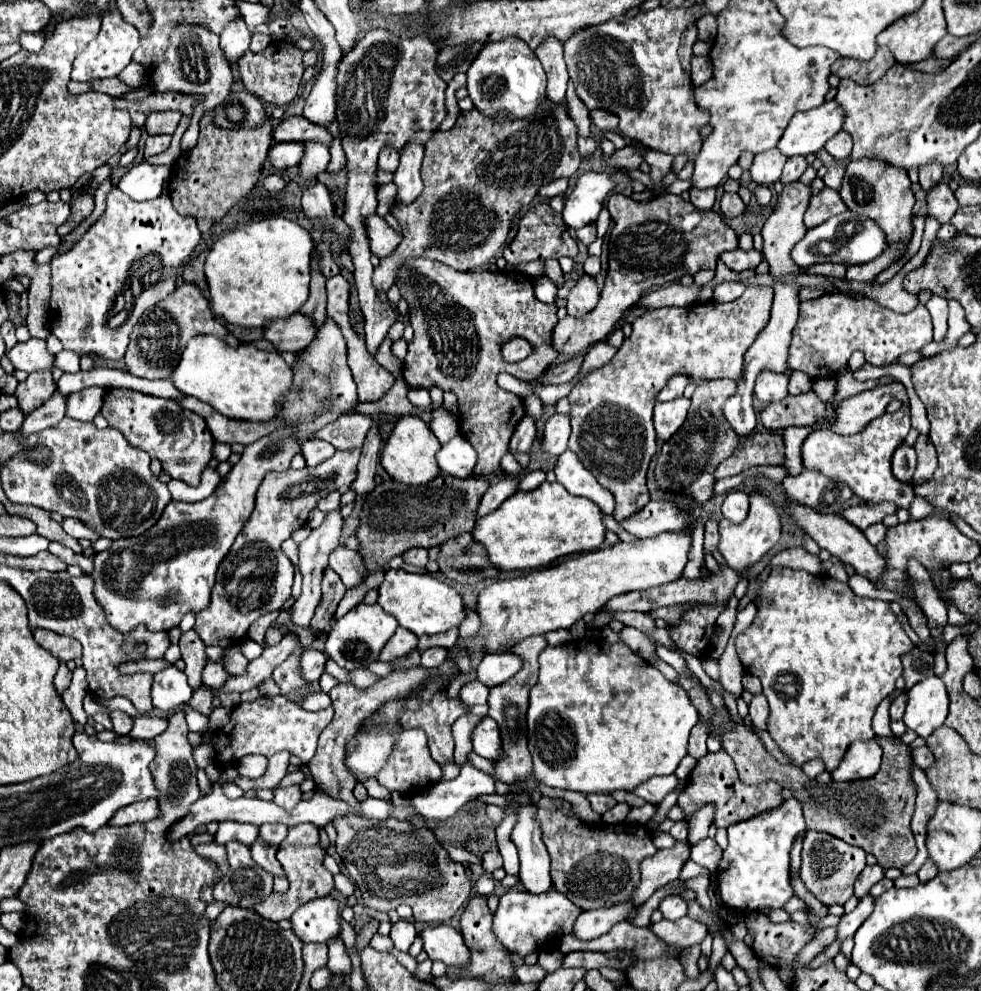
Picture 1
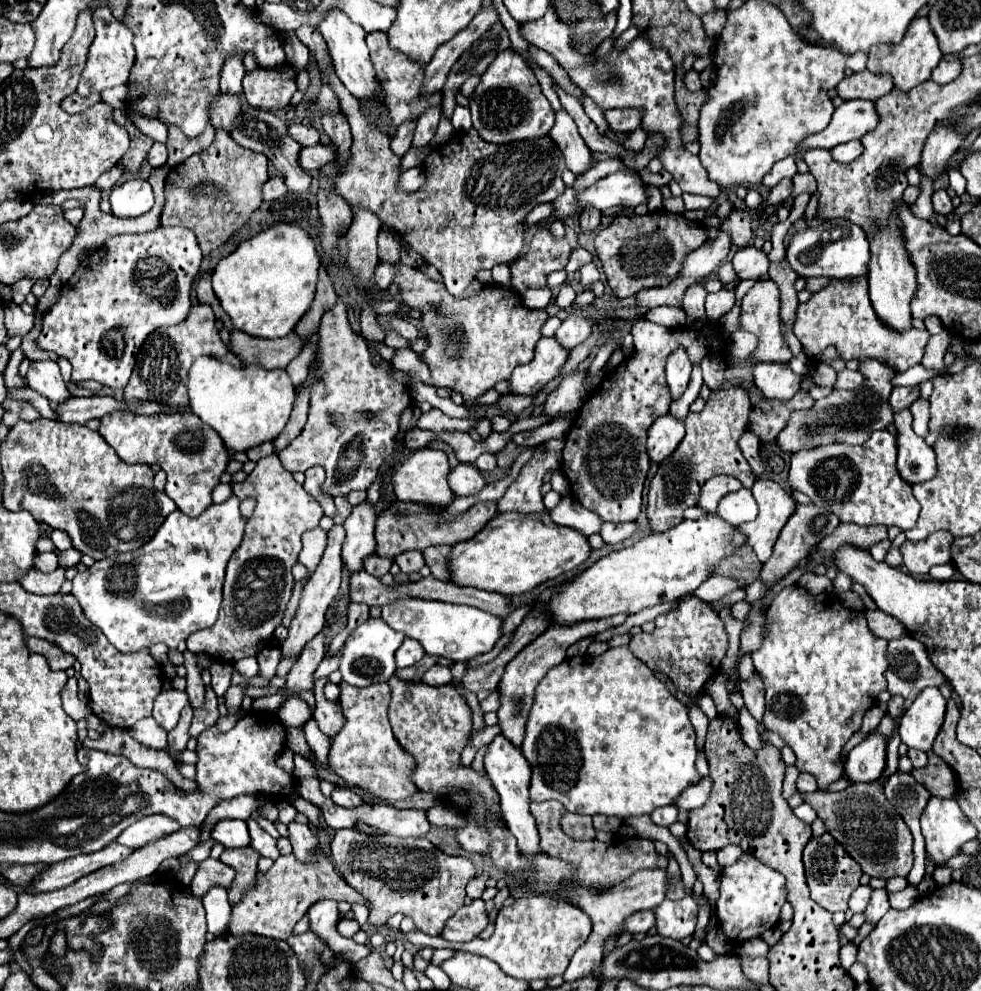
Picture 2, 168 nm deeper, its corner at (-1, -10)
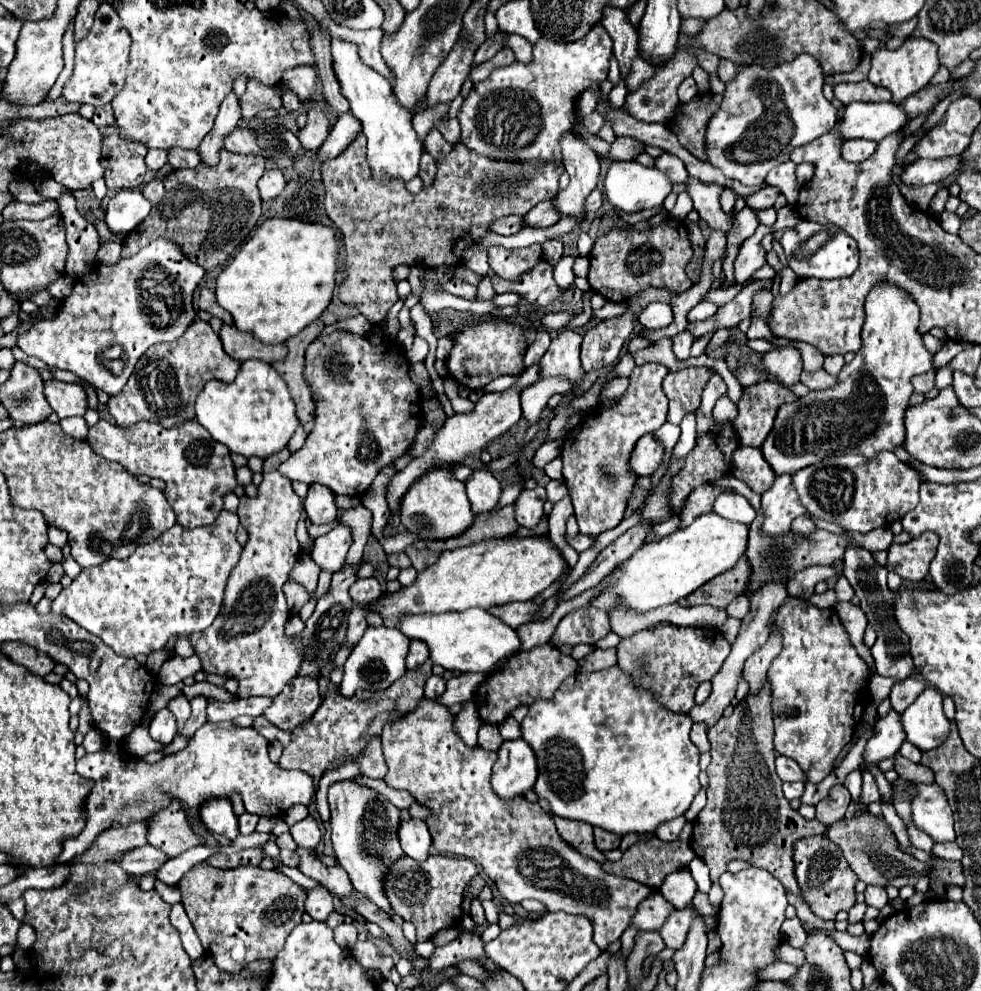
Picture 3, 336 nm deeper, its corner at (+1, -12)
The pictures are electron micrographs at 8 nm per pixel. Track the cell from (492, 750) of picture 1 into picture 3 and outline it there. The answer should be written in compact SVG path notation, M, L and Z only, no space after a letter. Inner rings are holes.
M524 740L504 742L492 770L492 788L500 798L508 800L524 794L536 782L538 766L534 750Z

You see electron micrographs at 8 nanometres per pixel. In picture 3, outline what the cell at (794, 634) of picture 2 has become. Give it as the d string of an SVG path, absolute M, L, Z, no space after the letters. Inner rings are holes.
M786 598L786 604L780 608L776 618L784 648L770 664L770 684L772 684L772 708L774 708L774 750L778 754L788 756L798 762L798 766L806 772L808 782L822 782L834 766L834 760L842 752L842 748L852 740L856 724L862 720L864 708L868 704L868 664L856 654L856 648L850 644L846 630L840 624L840 618L834 608L822 610L806 604L802 598Z

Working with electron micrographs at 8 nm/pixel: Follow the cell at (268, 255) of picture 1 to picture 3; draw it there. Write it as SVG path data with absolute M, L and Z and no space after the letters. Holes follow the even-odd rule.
M270 218L242 246L236 258L222 270L216 280L218 304L228 310L242 332L252 332L264 344L280 344L314 322L330 304L338 272L336 232L324 224L300 222L294 218Z

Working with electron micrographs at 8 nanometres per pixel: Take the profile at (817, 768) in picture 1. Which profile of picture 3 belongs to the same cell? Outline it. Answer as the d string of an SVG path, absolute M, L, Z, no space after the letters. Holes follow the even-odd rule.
M788 782L788 784L784 784L784 796L788 800L800 798L802 792L804 792L804 782Z

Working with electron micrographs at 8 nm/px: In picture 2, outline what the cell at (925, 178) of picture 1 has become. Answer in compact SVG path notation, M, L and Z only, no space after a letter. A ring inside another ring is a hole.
M940 124L930 134L922 150L922 164L920 164L922 174L928 176L930 180L936 180L938 176L942 176L944 166L948 164L948 158L952 158L952 154L958 150L962 140L964 136L956 134L950 124Z

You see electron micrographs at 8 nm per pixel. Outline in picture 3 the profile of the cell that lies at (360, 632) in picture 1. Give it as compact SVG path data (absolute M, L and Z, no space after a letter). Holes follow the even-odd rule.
M368 628L362 640L354 646L352 654L348 656L344 664L344 680L340 684L340 692L344 696L352 696L356 690L368 690L378 692L388 688L392 682L396 682L400 676L406 674L406 652L408 652L410 640L408 636L402 636L398 628Z

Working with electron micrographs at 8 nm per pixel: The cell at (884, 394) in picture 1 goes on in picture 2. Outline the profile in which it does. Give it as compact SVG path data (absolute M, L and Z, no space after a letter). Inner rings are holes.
M918 386L914 388L894 388L892 394L890 394L890 406L892 406L892 412L900 412L904 408L910 408L910 404L918 398Z

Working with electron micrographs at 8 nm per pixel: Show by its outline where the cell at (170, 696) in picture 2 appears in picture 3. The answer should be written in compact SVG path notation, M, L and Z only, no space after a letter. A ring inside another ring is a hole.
M166 708L156 712L154 720L150 722L150 736L160 744L170 744L176 732L178 732L178 726L176 726L174 714L168 712Z

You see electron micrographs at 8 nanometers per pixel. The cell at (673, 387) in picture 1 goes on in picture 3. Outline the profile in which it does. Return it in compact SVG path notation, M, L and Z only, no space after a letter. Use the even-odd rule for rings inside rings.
M680 332L676 336L672 336L672 344L674 344L674 354L680 360L690 358L690 346L694 342L694 336L690 332Z

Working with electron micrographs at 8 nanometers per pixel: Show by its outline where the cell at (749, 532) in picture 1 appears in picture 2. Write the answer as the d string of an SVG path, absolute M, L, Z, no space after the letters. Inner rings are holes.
M756 480L752 494L754 500L758 500L760 514L754 522L740 526L740 532L746 536L746 544L754 548L758 560L764 564L772 556L776 538L794 512L796 502L782 490L780 484L772 480Z

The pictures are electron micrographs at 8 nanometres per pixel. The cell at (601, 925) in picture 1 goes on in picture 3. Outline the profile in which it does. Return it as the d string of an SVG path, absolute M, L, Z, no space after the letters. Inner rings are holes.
M652 892L638 906L638 912L632 918L632 924L638 926L640 930L660 930L672 910L676 910L676 908L660 892Z

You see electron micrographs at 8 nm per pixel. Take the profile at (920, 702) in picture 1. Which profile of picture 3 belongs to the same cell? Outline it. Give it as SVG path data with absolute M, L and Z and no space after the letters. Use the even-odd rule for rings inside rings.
M928 686L904 712L902 726L906 740L920 750L938 748L950 734L950 720L942 712L942 694Z

